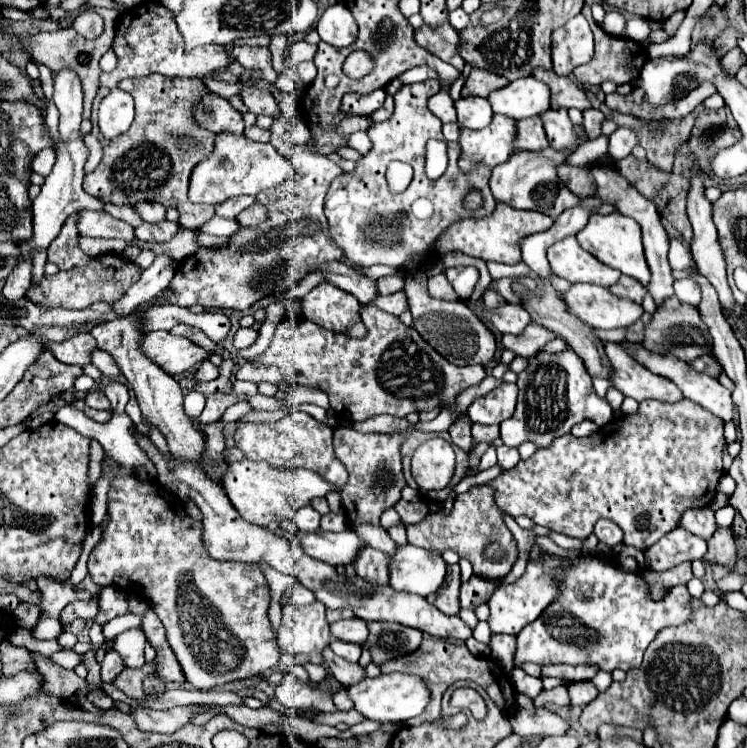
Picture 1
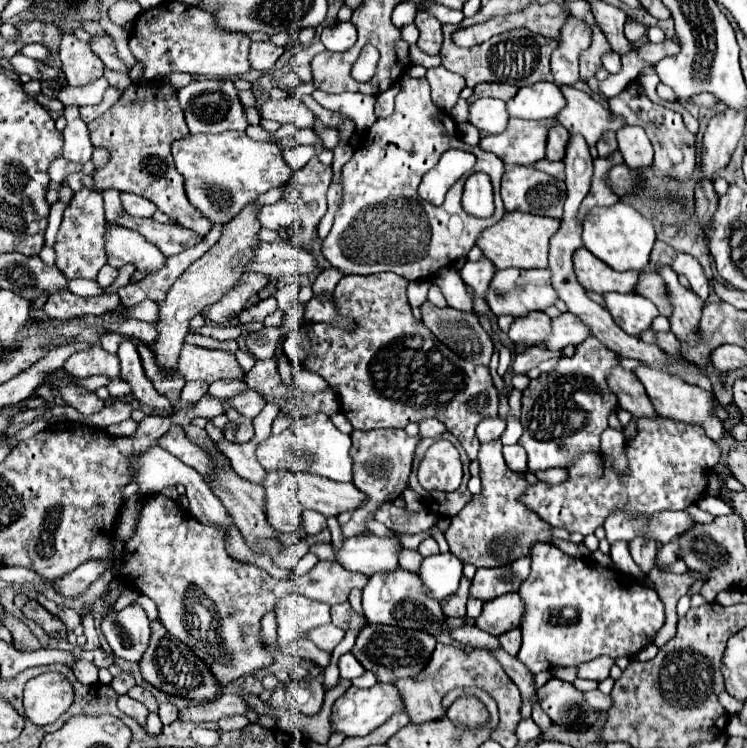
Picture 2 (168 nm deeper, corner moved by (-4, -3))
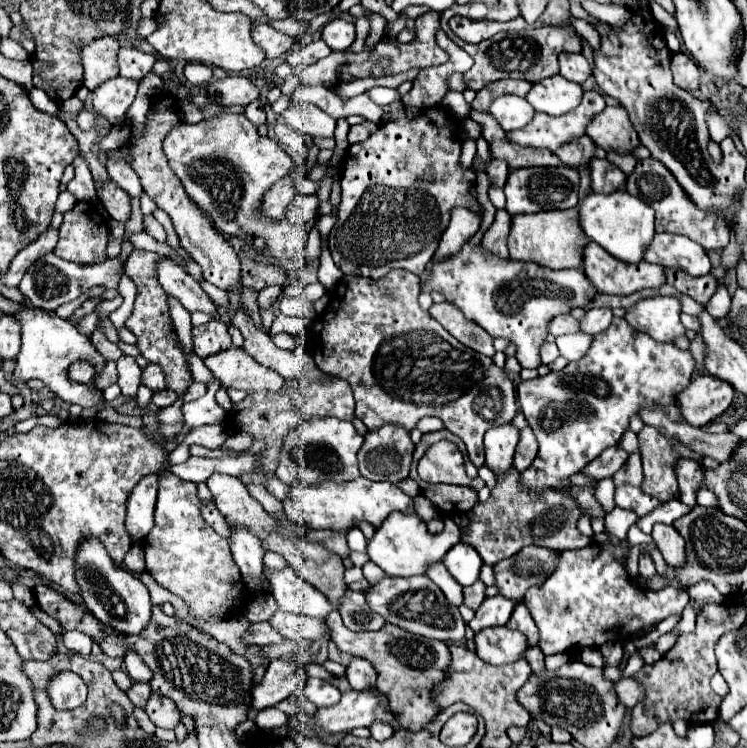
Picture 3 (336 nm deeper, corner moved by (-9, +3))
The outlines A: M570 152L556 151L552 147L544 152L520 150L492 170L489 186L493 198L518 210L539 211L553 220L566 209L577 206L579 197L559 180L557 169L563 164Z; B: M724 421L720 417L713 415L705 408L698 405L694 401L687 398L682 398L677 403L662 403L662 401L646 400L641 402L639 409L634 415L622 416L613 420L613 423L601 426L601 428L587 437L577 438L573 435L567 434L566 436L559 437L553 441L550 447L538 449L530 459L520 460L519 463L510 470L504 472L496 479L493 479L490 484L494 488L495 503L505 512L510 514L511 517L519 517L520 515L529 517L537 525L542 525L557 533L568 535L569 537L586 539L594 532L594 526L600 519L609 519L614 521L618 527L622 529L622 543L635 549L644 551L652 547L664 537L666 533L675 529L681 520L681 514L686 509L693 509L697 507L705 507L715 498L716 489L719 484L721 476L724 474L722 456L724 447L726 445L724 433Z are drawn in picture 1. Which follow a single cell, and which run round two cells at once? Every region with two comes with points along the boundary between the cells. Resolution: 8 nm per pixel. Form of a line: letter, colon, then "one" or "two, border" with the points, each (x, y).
A: one
B: one

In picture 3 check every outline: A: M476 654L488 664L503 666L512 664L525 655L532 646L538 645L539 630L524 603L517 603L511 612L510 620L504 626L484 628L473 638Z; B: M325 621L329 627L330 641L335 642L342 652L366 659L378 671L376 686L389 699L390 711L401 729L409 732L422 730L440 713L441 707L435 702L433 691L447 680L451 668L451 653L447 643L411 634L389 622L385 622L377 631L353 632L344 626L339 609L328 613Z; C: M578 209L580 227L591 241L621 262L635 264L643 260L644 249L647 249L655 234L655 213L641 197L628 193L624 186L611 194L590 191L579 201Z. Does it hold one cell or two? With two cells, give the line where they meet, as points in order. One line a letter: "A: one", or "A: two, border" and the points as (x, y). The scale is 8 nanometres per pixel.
A: two, border (504, 625), (521, 631), (525, 635), (527, 644), (530, 647)
B: one
C: one

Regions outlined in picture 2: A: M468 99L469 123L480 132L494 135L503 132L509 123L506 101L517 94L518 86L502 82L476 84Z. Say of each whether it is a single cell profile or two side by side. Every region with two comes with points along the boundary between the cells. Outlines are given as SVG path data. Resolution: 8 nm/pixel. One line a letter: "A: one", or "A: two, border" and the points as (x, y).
A: two, border (505, 101), (496, 97), (481, 96), (470, 103)

